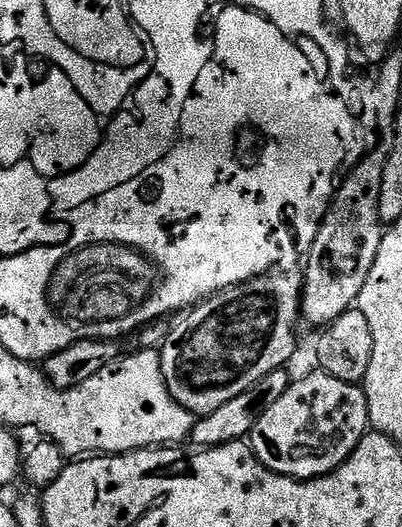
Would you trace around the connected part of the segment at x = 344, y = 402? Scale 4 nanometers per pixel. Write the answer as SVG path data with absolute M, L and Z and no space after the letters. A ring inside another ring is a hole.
M314 372L308 378L292 381L291 386L257 420L253 432L249 435L251 451L259 457L273 472L284 474L290 478L320 478L331 470L336 470L342 462L357 448L363 435L368 433L371 417L367 407L367 397L354 382L342 382L322 372Z

